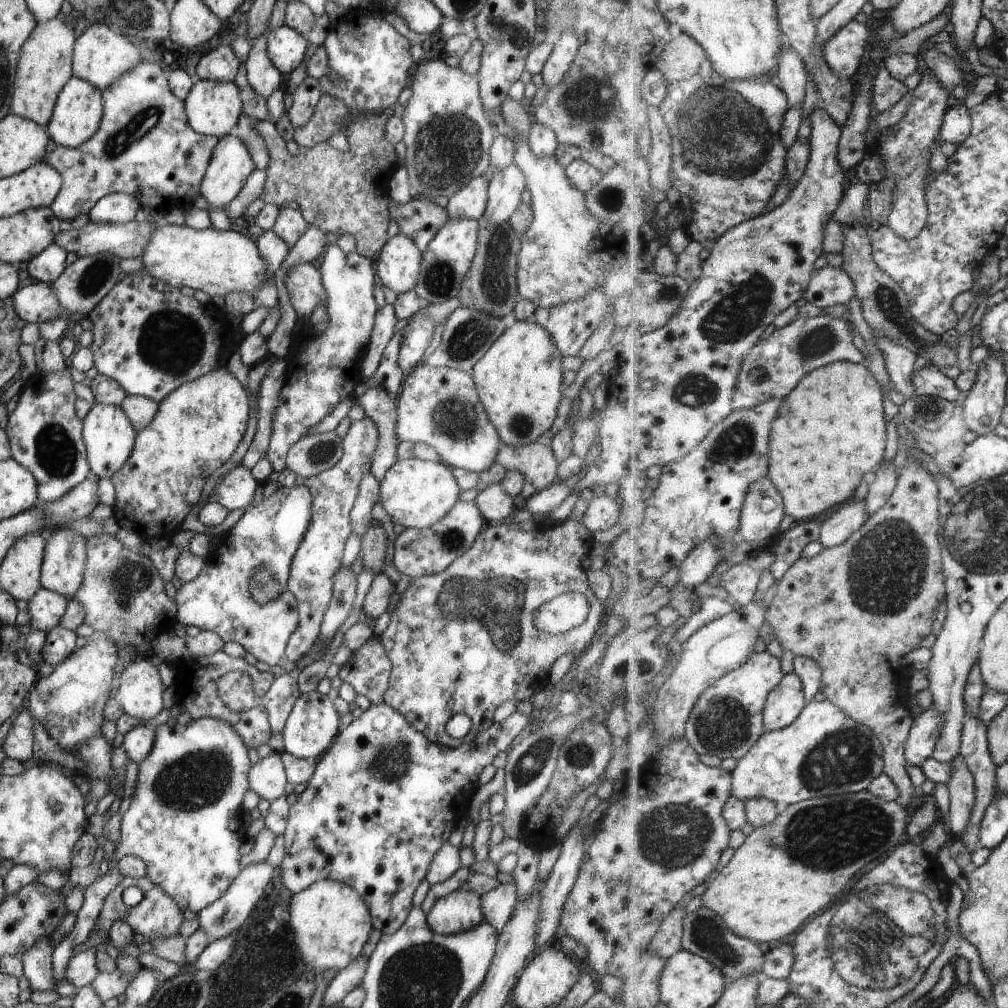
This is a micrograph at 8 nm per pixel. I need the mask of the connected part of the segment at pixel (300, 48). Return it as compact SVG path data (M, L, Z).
M283 24L275 27L266 38L266 53L271 64L282 74L299 66L309 43L306 36Z

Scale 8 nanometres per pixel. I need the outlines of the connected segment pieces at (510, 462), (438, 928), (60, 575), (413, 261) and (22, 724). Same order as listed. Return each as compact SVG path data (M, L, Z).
M537 441L514 447L500 443L495 462L506 470L518 470L534 490L540 491L555 482L558 462L550 447Z
M455 889L438 898L425 916L427 924L437 934L448 935L469 930L483 920L480 896L472 891Z
M69 528L57 529L44 544L40 586L71 599L82 581L86 538Z
M394 231L373 260L377 283L396 295L406 293L417 282L421 252L407 236Z
M23 708L13 720L1 749L6 757L19 762L26 762L31 758L31 744L33 744L33 719L27 708Z

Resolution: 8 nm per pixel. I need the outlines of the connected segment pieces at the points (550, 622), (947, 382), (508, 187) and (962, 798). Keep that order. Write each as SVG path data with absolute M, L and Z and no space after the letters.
M561 593L532 612L534 627L542 633L566 633L585 620L589 605L581 593Z
M922 368L914 377L914 385L916 394L918 395L931 395L936 397L943 397L954 403L962 403L961 389L957 383L941 374L935 368Z
M514 164L507 165L507 168L494 172L487 187L487 202L482 216L492 225L498 225L506 221L520 203L519 194L526 188L526 180L518 166Z
M959 754L955 757L951 766L952 775L947 784L951 797L948 827L952 832L961 836L970 823L977 798L976 780L963 755Z

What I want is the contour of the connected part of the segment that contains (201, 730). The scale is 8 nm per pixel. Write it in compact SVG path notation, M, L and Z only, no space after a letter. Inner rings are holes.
M199 717L191 719L185 725L175 723L174 726L167 726L164 723L157 725L153 730L151 748L137 763L136 783L129 797L129 806L120 818L120 835L119 840L114 842L112 861L105 874L87 886L83 892L81 908L75 913L76 921L71 930L52 948L50 961L54 988L64 978L67 961L72 957L71 949L89 937L104 898L123 880L117 868L120 858L125 855L139 857L145 863L146 877L176 902L179 911L191 910L195 913L223 896L242 869L237 849L243 840L244 826L241 815L245 810L241 805L241 798L249 789L249 748L243 744L240 736L227 721L217 717Z

